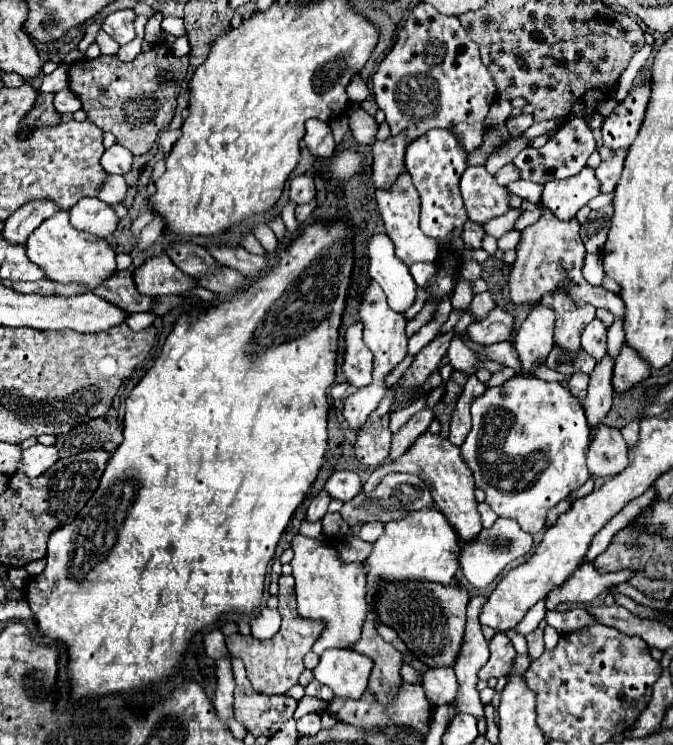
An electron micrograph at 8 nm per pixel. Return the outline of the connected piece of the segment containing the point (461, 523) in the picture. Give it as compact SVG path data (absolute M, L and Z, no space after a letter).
M422 434L422 438L418 438L418 442L414 442L414 446L410 446L410 450L406 450L406 454L402 454L402 458L398 458L398 462L390 462L390 464L382 464L378 466L368 482L364 484L364 492L370 492L372 488L378 486L380 478L384 478L390 472L410 472L410 474L418 474L422 478L422 482L426 482L434 504L438 506L438 510L448 518L448 522L454 526L458 538L462 542L472 542L480 530L482 530L482 522L480 522L480 512L476 510L478 502L474 496L474 476L470 474L470 468L466 466L460 448L450 444L448 438L440 436L440 434Z

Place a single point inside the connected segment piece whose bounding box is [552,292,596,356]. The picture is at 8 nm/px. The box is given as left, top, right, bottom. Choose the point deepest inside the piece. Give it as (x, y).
(570, 320)

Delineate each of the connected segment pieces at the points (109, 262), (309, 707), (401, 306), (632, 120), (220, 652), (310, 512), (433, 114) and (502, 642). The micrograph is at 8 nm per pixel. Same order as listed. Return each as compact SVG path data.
M54 214L48 220L44 220L28 238L26 250L30 254L30 260L40 266L48 280L60 282L60 284L82 284L88 290L96 290L106 278L110 278L116 272L114 256L116 252L110 248L110 244L98 236L86 234L76 230L70 224L70 216L66 214Z
M304 695L298 702L297 709L294 712L294 719L298 720L300 717L308 713L320 713L326 708L327 702L317 699L315 697Z
M376 234L366 244L366 254L370 260L370 276L376 280L388 296L392 310L406 312L416 302L416 282L404 262L394 254L394 244L386 234Z
M650 84L632 88L628 96L604 120L602 126L604 146L608 146L610 150L628 150L634 138L638 136L642 120L646 118L648 102L650 102Z
M210 630L208 634L204 634L204 652L214 660L228 656L224 634L220 630Z
M322 490L316 498L312 498L308 510L306 510L306 520L308 522L318 522L322 520L322 516L326 514L328 510L328 504L330 504L330 496L326 494L326 490Z
M420 2L406 18L404 26L398 32L398 40L394 48L380 62L372 82L374 82L374 88L372 88L374 98L380 110L386 114L386 124L390 126L392 136L406 132L408 140L416 140L422 134L426 134L430 128L444 128L458 138L460 146L466 152L480 148L482 136L486 132L484 118L492 102L496 100L496 86L494 86L492 74L480 60L478 44L466 34L458 18L444 16L438 10L434 10L430 4Z
M498 632L492 640L490 640L490 658L488 662L482 666L482 670L478 672L480 680L490 680L490 678L500 678L506 676L512 660L516 656L516 650L512 646L512 642L508 640L506 634Z

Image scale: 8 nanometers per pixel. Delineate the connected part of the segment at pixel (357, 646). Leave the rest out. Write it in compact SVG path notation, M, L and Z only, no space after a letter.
M366 618L364 626L362 626L362 636L358 642L354 642L354 646L348 646L368 658L374 660L374 668L370 674L370 692L374 692L374 696L378 698L378 702L386 704L392 702L396 696L396 690L402 682L400 676L400 666L402 666L402 654L392 646L386 644L378 632L376 632L376 620L374 618Z

